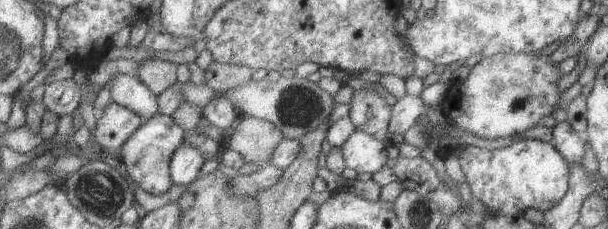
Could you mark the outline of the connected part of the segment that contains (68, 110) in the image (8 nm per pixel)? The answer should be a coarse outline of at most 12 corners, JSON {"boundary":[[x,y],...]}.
{"boundary":[[71,79],[46,86],[43,103],[57,116],[79,107],[84,86]]}

